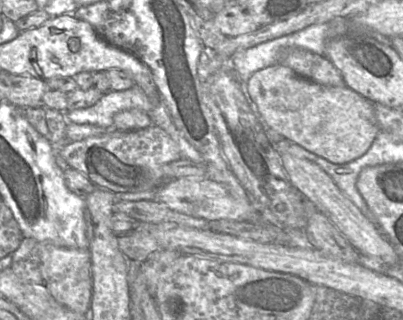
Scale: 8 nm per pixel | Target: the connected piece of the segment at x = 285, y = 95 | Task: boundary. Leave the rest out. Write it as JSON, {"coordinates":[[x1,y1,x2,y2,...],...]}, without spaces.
{"coordinates":[[279,63,252,74,246,81,246,88,272,130,334,164,361,157,380,131,373,102,348,86,318,84]]}

